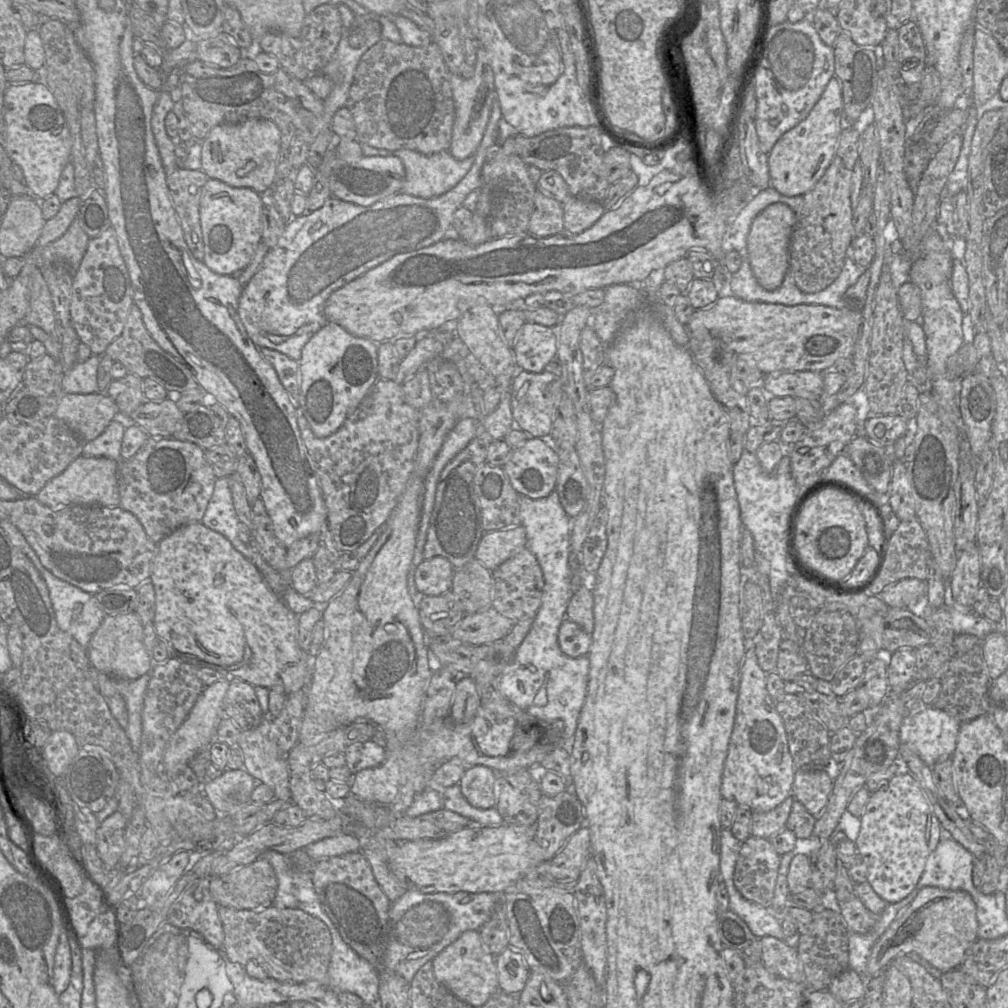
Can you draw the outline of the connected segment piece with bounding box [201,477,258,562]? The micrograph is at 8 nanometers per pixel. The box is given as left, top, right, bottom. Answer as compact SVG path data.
M228 477L217 478L201 523L226 537L233 547L251 562L258 555L254 541L243 542L238 536L239 519L236 514Z

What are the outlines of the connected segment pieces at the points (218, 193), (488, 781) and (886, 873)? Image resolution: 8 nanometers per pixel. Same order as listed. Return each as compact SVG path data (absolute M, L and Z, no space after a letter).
M208 178L202 191L199 214L204 244L202 262L220 275L232 275L246 268L261 242L261 195L251 188L233 187Z
M468 766L458 784L463 796L473 807L478 809L494 808L497 776L498 773L489 767Z
M909 773L895 775L887 784L873 792L860 820L861 827L855 846L866 866L867 882L888 904L897 903L907 897L916 887L929 855L940 841L940 822L918 782Z

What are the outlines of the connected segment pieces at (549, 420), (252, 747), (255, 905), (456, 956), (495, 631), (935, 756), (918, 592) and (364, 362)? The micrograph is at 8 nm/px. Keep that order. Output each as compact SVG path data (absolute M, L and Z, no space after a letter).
M518 370L511 384L510 404L514 424L529 436L548 439L552 428L554 410L562 392L560 375L550 371L531 373Z
M266 715L262 722L251 729L241 730L238 745L244 756L243 768L274 792L274 799L290 802L290 769L284 755L271 733L271 717Z
M264 858L231 873L207 879L211 896L219 906L260 910L273 906L277 878Z
M468 930L432 959L436 980L459 1000L474 1006L484 1005L498 990L495 957L486 953L478 930Z
M489 607L477 613L466 614L450 635L469 645L494 643L503 639L514 623L512 619Z
M928 707L912 718L910 716L904 718L900 728L900 739L901 743L911 743L922 761L931 768L938 761L952 757L956 748L959 728L960 722L955 718L942 710Z
M917 578L902 579L893 586L886 586L880 593L880 599L890 608L906 608L925 597L926 582Z
M328 321L304 345L299 360L300 395L298 406L302 409L312 432L325 438L336 432L348 415L361 403L377 381L378 344L369 339L357 337L337 323Z

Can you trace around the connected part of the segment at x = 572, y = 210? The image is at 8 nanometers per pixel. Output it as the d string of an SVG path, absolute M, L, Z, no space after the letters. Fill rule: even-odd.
M571 196L563 203L564 230L567 234L579 234L592 227L605 212L601 201Z

